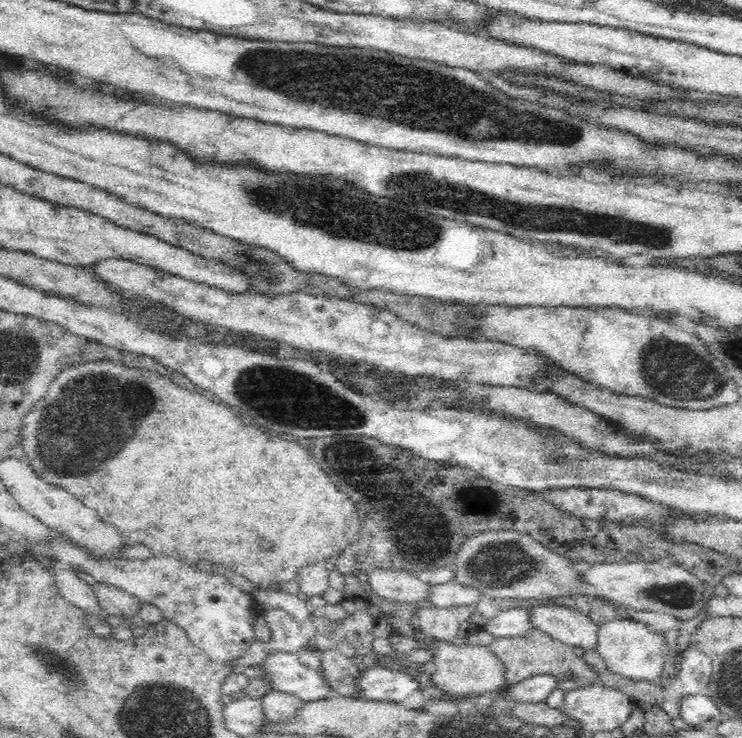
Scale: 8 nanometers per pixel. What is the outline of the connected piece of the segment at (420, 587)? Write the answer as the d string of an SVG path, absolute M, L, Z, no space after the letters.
M376 569L367 576L368 586L378 596L396 602L416 603L422 600L429 601L431 595L431 584L420 580L414 573L398 572L390 569Z

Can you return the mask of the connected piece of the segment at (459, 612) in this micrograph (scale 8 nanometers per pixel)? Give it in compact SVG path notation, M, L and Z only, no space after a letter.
M477 606L460 607L426 607L417 612L419 634L426 638L450 642L456 634L460 624L470 620L470 616L477 612Z

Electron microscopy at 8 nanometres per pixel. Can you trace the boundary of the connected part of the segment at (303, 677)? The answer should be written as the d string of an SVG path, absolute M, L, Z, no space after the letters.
M272 651L260 665L267 672L266 679L275 690L289 692L290 694L299 696L302 700L308 701L328 699L335 694L327 678L323 675L321 667L308 668L304 666L298 660L296 653Z

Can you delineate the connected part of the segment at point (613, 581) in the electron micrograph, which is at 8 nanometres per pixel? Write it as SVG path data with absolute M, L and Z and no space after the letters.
M628 562L628 564L591 564L582 567L581 576L588 584L592 584L600 594L604 594L608 602L624 604L634 610L658 610L658 612L668 612L676 618L688 620L698 614L703 618L718 618L709 608L709 600L712 596L710 584L702 584L698 575L684 568L672 565L664 568L658 562Z

